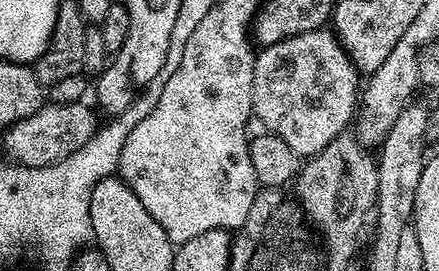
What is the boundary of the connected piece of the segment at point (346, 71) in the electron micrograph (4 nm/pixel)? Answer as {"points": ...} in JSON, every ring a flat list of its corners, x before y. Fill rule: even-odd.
{"points":[[323,28,280,40,280,44,263,46,257,51,252,76,253,117,263,122,271,134,280,136,292,152,300,156,317,156,332,140,347,133,349,124,360,106,360,74,338,41,337,34]]}

